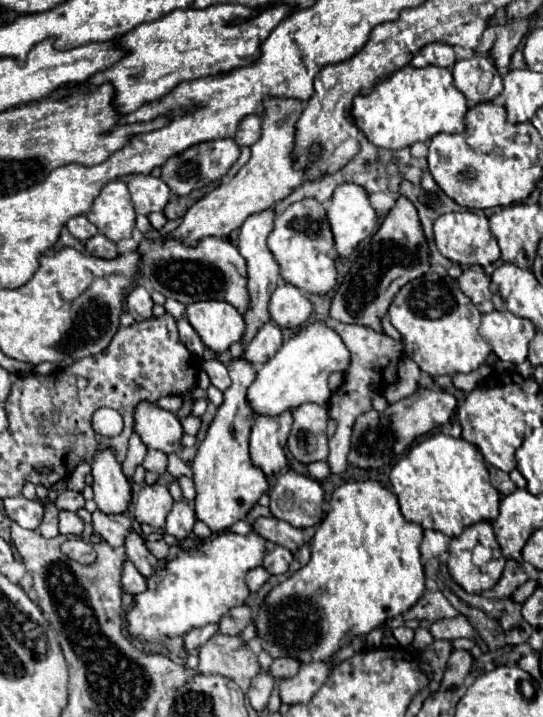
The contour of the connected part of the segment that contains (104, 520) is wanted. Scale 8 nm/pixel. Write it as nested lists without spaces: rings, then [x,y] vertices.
[[[97,510],[93,512],[93,528],[111,546],[123,546],[123,540],[127,538],[127,532],[133,530],[133,524],[125,514],[107,516]]]

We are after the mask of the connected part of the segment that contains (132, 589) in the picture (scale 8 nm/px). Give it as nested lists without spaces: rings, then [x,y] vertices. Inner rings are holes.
[[[129,560],[123,566],[123,588],[125,588],[127,594],[139,594],[139,592],[147,590],[145,578],[137,572],[133,562],[129,562]]]

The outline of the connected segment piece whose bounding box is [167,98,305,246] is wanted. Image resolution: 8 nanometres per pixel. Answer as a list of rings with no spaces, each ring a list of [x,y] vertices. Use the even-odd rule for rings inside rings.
[[[267,98],[265,112],[261,116],[263,132],[261,132],[261,138],[251,146],[251,160],[227,184],[221,184],[219,188],[209,192],[205,198],[197,200],[181,218],[179,228],[175,228],[167,236],[173,240],[183,240],[183,244],[187,246],[195,246],[199,244],[199,240],[207,236],[225,238],[233,230],[241,228],[247,216],[263,212],[275,206],[279,200],[287,198],[293,192],[293,188],[305,180],[305,174],[301,170],[293,170],[293,160],[291,160],[295,122],[299,120],[301,112],[303,112],[301,100]]]

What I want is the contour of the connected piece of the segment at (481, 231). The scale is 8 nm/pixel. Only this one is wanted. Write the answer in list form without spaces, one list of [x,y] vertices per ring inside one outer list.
[[[449,212],[435,220],[435,242],[439,252],[449,258],[451,262],[457,262],[461,266],[483,266],[485,270],[493,270],[497,260],[501,258],[499,246],[495,236],[489,232],[487,216],[479,216],[475,212]]]

